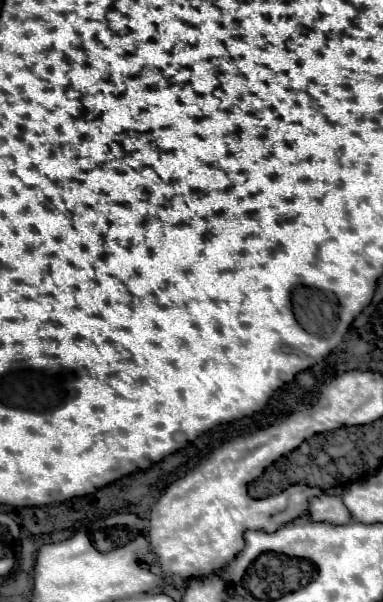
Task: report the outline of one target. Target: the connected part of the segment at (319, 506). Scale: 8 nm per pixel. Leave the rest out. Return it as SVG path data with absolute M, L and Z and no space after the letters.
M320 495L320 497L312 497L310 519L312 521L326 521L326 523L350 523L352 515L340 497Z

